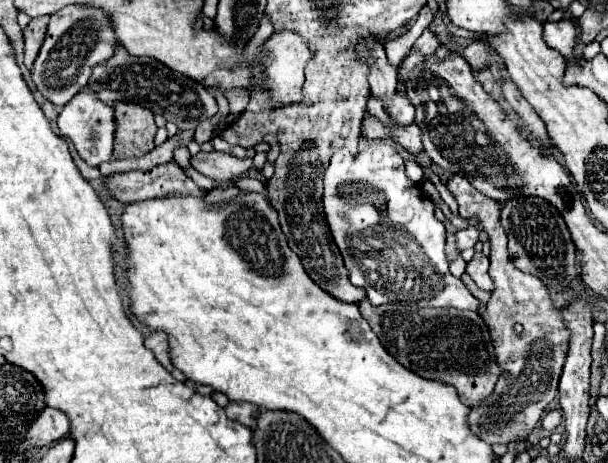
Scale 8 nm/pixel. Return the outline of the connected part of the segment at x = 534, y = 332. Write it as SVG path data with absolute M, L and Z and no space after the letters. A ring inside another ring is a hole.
M453 174L447 180L447 188L459 204L459 216L461 218L479 216L481 228L489 234L491 240L489 276L495 282L495 292L491 294L483 310L483 320L493 338L495 356L501 374L503 372L509 374L509 376L499 376L491 396L487 396L487 400L471 408L467 422L471 432L481 440L489 444L509 444L517 438L527 438L537 426L537 422L541 420L543 412L549 408L549 404L553 404L557 396L557 384L563 372L571 332L563 324L561 312L553 306L547 286L537 276L517 270L515 264L511 262L507 252L507 234L499 222L501 218L499 204L483 196L481 192L477 192L469 184L469 180L463 180L463 176L459 174ZM515 324L523 324L525 332L521 336L515 334L513 330Z

